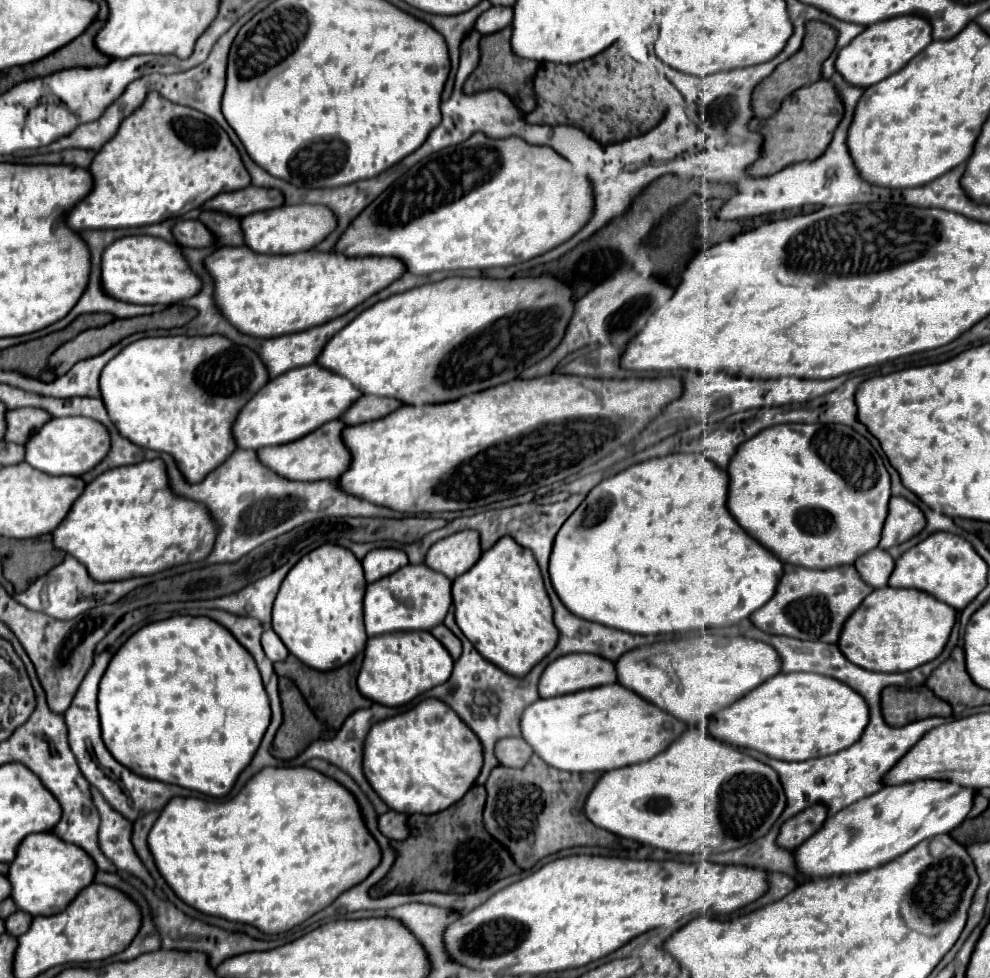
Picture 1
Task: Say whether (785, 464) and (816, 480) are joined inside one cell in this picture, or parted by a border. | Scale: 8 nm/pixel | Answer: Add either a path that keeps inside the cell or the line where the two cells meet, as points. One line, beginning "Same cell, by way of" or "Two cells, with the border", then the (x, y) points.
Same cell, by way of (801, 473)

